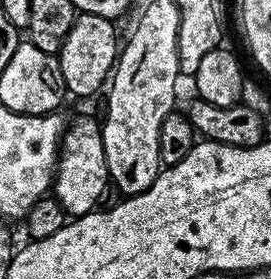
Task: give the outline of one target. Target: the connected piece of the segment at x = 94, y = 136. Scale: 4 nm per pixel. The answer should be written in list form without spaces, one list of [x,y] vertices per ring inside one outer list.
[[[78,119],[71,122],[62,137],[58,153],[58,166],[52,184],[53,198],[66,211],[67,216],[87,215],[103,202],[102,194],[108,188],[106,162],[104,161],[104,141],[99,120]]]

